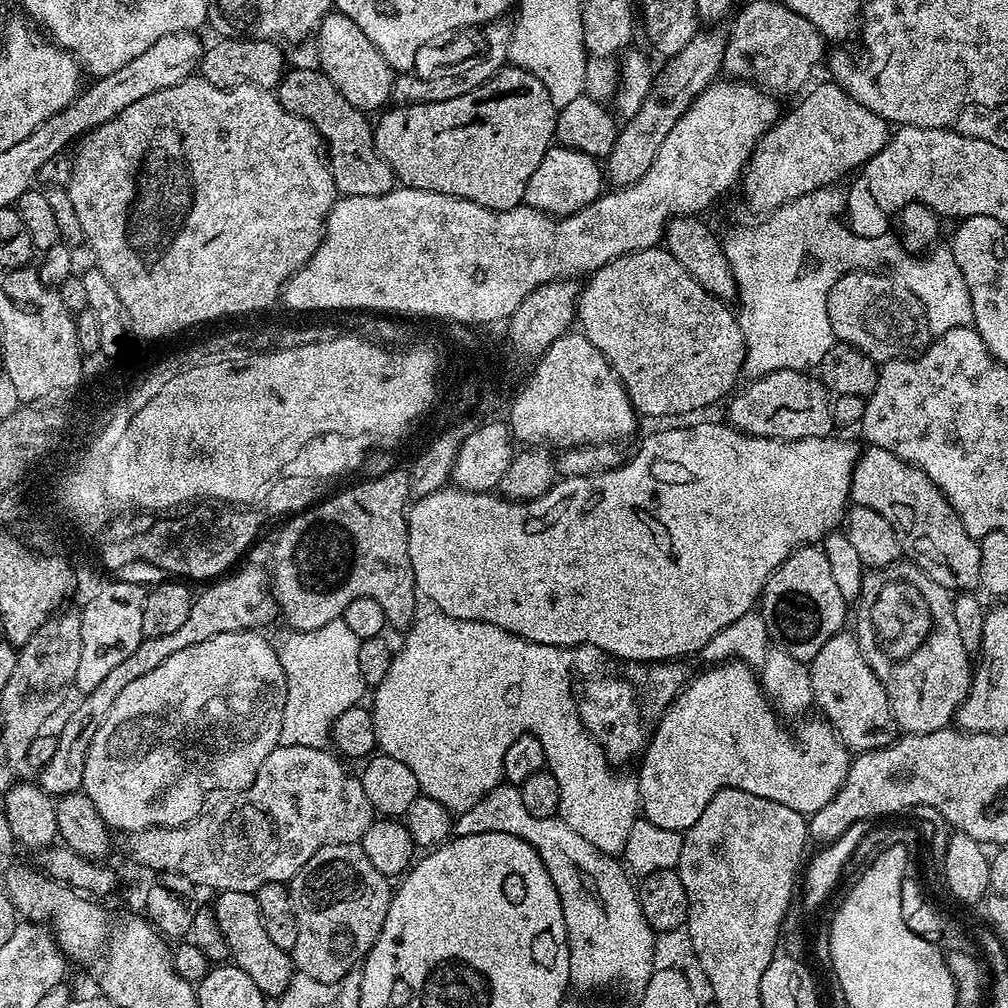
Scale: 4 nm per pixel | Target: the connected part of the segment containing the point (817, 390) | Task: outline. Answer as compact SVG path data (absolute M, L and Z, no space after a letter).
M778 370L753 379L749 388L741 387L727 401L727 423L747 436L771 440L805 440L829 435L834 428L830 393L819 379L812 377L811 380L808 376L811 375L807 371Z

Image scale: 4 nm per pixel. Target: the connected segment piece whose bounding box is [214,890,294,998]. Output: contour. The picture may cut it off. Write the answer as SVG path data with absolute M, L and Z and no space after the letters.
M230 890L219 893L215 898L214 911L231 963L241 968L254 981L254 986L258 986L264 997L279 998L290 986L294 975L294 961L289 953L278 950L276 943L266 935L266 926L262 926L262 914L258 910L255 895L242 890Z

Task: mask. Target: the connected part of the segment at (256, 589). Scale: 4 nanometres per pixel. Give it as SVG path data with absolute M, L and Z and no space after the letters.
M248 564L245 568L239 568L237 567L235 571L225 575L223 578L209 583L205 587L208 589L201 596L199 593L193 599L190 606L190 615L186 617L186 622L179 630L174 630L171 634L162 634L161 636L145 636L144 641L138 646L138 650L134 650L134 654L130 654L130 658L126 658L126 662L122 662L114 670L110 670L110 674L106 674L106 678L98 684L95 690L87 693L81 699L84 701L65 718L64 725L61 726L60 732L58 731L54 758L50 758L50 762L46 762L46 766L39 769L38 783L41 790L55 798L62 794L70 794L83 789L84 775L86 774L86 754L90 754L94 734L98 734L98 726L102 726L102 722L106 722L106 714L110 714L110 706L114 706L114 698L118 698L118 694L122 694L122 690L126 686L130 686L130 682L134 682L134 678L142 678L142 674L150 674L150 670L162 666L162 662L166 662L166 658L170 658L170 654L178 654L178 650L186 650L186 646L198 646L198 642L206 642L218 634L239 632L241 630L260 630L263 629L263 624L270 623L275 616L278 616L276 601L270 587L269 569L267 567L259 568L256 564Z

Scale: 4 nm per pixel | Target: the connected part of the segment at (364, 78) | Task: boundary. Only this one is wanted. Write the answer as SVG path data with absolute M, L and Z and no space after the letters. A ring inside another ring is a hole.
M331 11L322 18L319 28L314 33L316 52L320 55L319 71L334 82L334 86L350 102L350 106L359 108L365 114L383 109L392 99L393 70L382 58L378 46L362 34L362 30L346 14ZM385 103L385 104L384 104ZM384 104L384 105L383 105ZM376 108L376 109L375 109Z

